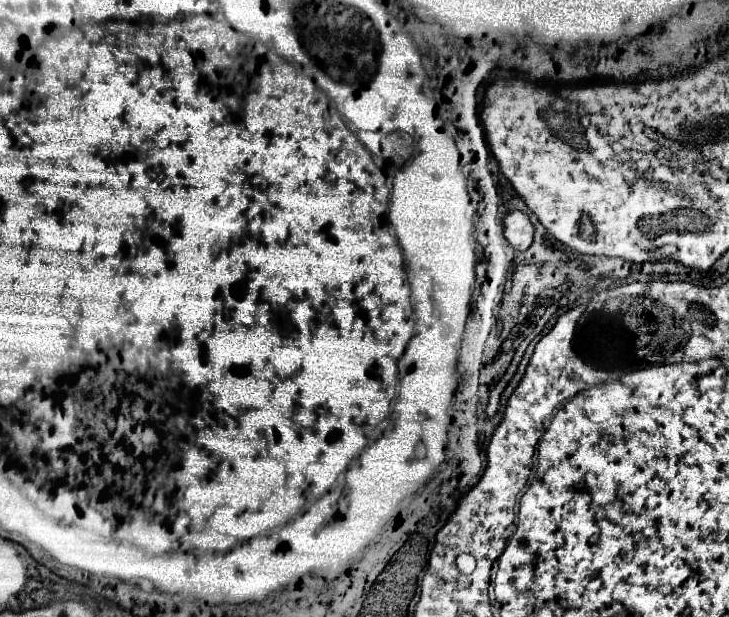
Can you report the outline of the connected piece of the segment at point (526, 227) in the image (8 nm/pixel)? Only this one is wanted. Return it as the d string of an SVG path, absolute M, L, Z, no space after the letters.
M510 211L504 219L504 235L510 245L518 251L526 251L532 245L534 225L530 223L528 215L522 211Z

